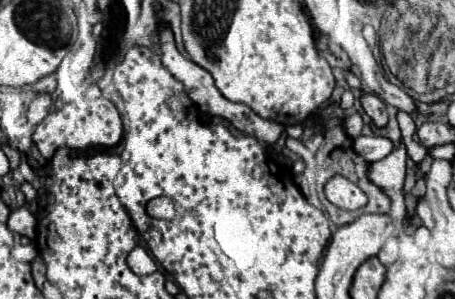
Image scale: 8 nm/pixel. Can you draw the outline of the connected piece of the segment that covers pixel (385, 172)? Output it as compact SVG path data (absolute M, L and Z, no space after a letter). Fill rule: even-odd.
M403 141L392 151L388 158L374 162L372 170L368 172L368 176L372 178L372 182L376 182L376 186L380 186L382 190L388 190L388 196L392 198L392 210L390 216L396 224L396 228L402 228L404 216L406 216L406 206L404 206L404 194L402 194L402 186L404 186L404 174L406 174L406 162L408 155Z

